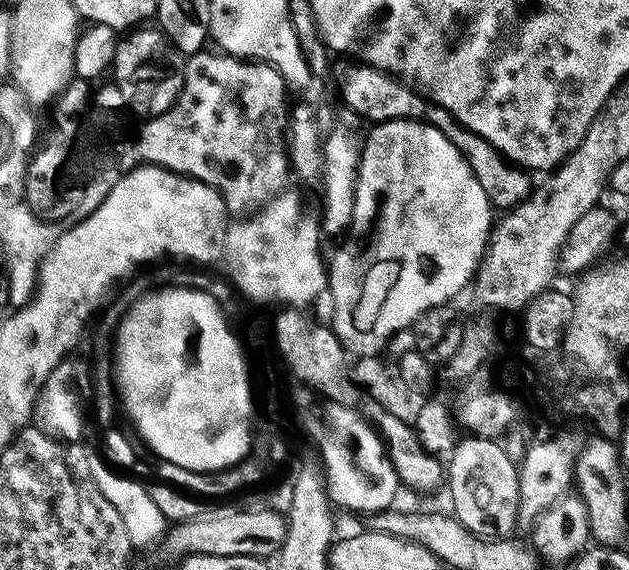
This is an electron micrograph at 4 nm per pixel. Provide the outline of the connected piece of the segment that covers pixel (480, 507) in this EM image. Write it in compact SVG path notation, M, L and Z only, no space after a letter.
M465 435L457 439L455 448L446 456L446 488L452 499L451 515L471 536L486 540L504 538L518 524L517 465L496 440Z

